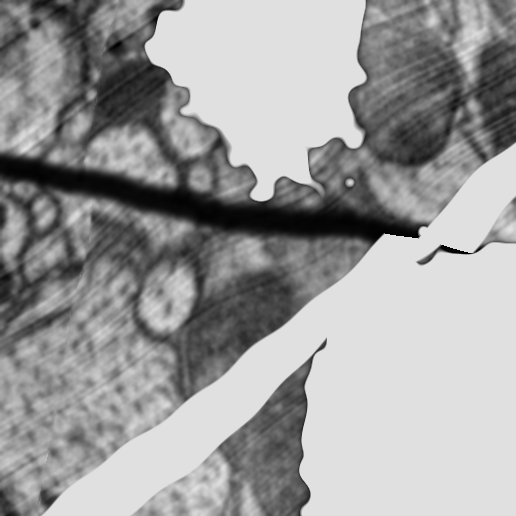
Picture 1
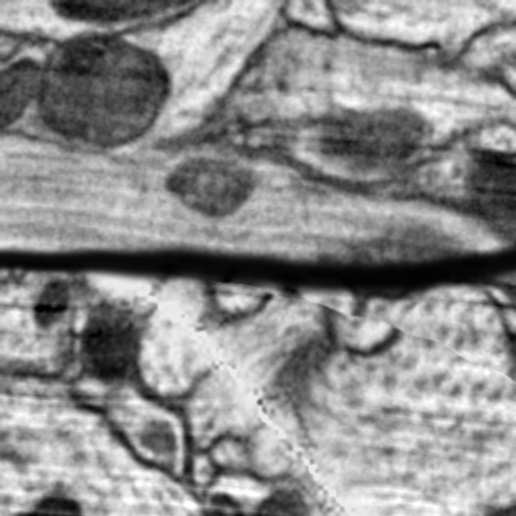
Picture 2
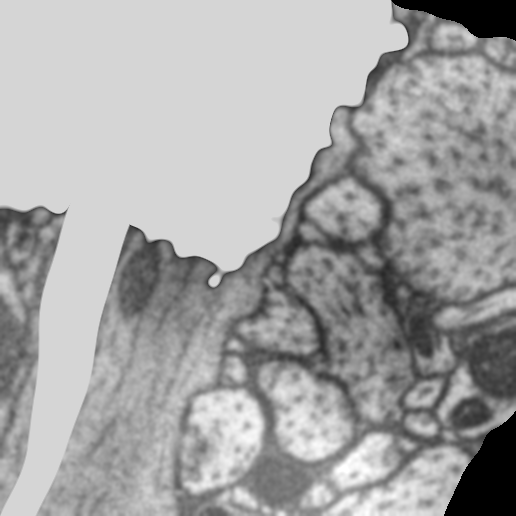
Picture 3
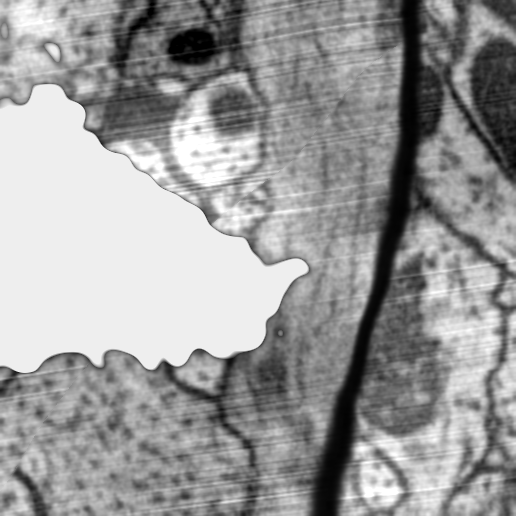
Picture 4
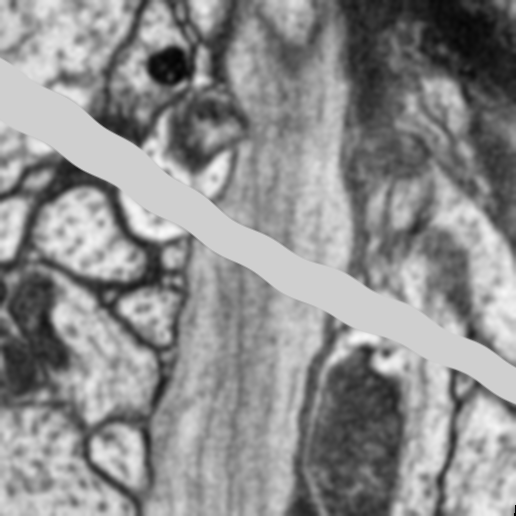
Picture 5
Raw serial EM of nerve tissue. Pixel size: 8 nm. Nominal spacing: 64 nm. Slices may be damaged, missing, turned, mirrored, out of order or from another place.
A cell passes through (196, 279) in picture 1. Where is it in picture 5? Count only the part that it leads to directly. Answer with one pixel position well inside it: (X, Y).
(120, 451)

